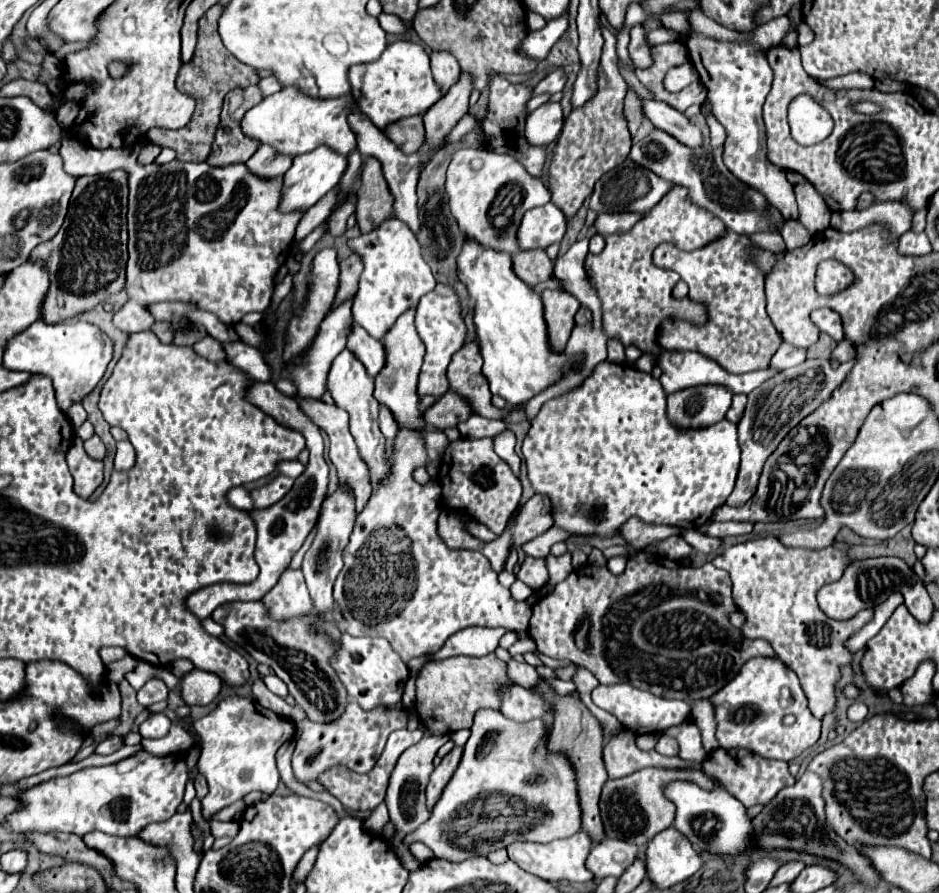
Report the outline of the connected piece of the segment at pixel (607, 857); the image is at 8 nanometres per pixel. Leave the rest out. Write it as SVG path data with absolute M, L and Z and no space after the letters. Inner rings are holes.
M605 839L601 843L595 843L589 857L587 857L587 869L597 877L621 877L623 871L635 861L637 847L635 843L619 841L619 839Z

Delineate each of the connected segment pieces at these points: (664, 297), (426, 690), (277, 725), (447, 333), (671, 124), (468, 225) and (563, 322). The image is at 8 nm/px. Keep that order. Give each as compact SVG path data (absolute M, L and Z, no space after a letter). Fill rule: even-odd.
M671 187L663 195L663 199L649 213L645 213L639 223L635 223L631 231L605 237L605 249L599 255L587 253L583 269L603 305L601 317L607 339L619 339L625 347L635 345L643 353L659 357L661 345L657 341L657 329L665 319L679 317L689 321L691 325L707 323L707 307L701 301L675 299L671 291L679 281L679 275L675 271L653 265L651 255L659 243L673 243L679 249L695 251L705 247L713 239L719 239L723 233L725 227L719 219L715 219L715 215L695 207L687 199L687 191L683 191L683 187Z
M495 653L485 657L457 655L443 661L429 661L417 677L417 699L415 711L421 725L431 735L445 735L459 729L469 729L473 725L473 715L477 709L488 707L499 710L501 685L514 683L507 677L507 665Z
M231 695L225 697L209 715L193 721L193 729L201 737L201 759L197 771L207 779L209 793L201 801L203 817L209 819L219 809L243 799L251 791L273 793L279 785L279 769L275 761L277 749L295 737L295 723L263 709L255 699Z
M439 283L435 287L435 291L423 295L423 299L417 305L417 313L415 313L415 327L427 347L425 361L423 361L423 367L419 373L419 393L441 397L449 389L445 371L451 361L451 355L463 347L463 339L465 339L465 323L459 315L459 299L457 299L455 291L451 291L451 287Z
M641 99L643 115L661 131L673 135L677 141L683 141L687 147L701 145L701 131L695 127L683 113L675 111L671 105L655 99Z
M479 147L479 149L459 149L453 155L453 159L449 163L449 169L447 169L445 191L449 195L451 213L457 219L461 231L465 231L475 241L485 243L491 249L501 249L501 251L507 251L511 255L517 253L517 247L515 247L515 231L519 227L519 221L521 221L523 213L527 209L545 205L551 199L551 195L549 195L547 187L543 185L543 181L539 177L527 175L525 167L515 157L505 155L505 153L495 153L495 151L489 151L485 147ZM507 183L515 183L521 189L523 197L521 197L519 211L515 211L513 221L505 229L499 229L499 227L495 227L493 219L489 217L489 205L495 199L497 191L503 185L507 185Z
M543 291L541 301L545 309L547 335L551 341L549 345L555 353L561 353L575 327L575 313L581 303L567 291Z

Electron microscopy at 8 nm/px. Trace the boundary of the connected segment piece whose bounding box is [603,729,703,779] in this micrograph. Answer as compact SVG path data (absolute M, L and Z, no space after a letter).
M623 729L619 735L611 737L603 749L603 763L605 763L605 769L607 769L607 775L609 779L619 779L619 777L625 777L633 771L639 771L643 767L675 767L675 769L691 769L691 767L699 767L703 765L701 763L691 763L691 761L683 761L679 757L663 757L659 755L657 751L641 751L637 745L635 745L635 733Z

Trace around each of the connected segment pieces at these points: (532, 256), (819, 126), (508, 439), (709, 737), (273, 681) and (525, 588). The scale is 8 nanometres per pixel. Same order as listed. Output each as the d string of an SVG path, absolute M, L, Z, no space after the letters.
M543 249L519 251L517 255L513 255L513 271L523 283L529 283L533 287L553 275L553 261L549 265L549 257Z
M799 95L790 103L787 119L793 139L801 145L819 143L833 131L831 115L807 95Z
M505 429L503 433L499 433L499 435L493 437L493 445L495 445L495 453L501 455L509 463L509 467L513 469L513 473L519 477L521 459L515 453L515 435L509 429Z
M707 699L697 700L691 708L692 721L701 727L701 735L703 735L703 749L707 753L713 753L715 749L719 749L719 741L715 737L716 721L714 718L714 709Z
M267 675L267 677L263 677L263 681L265 681L265 685L267 685L275 695L281 695L281 697L287 695L287 685L285 685L277 675Z
M516 578L515 583L511 585L511 595L513 595L513 599L517 599L517 601L527 599L531 593L533 593L533 591L531 591L531 587L529 587L529 585L525 585L521 579Z

